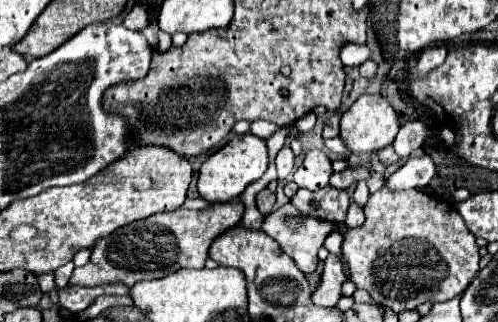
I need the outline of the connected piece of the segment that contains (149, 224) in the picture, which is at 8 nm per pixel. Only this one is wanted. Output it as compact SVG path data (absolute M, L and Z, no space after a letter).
M215 203L205 211L187 211L181 207L171 213L155 213L143 221L129 223L127 227L121 227L109 237L97 241L91 253L91 261L85 267L75 269L71 283L93 287L121 281L131 287L143 279L161 279L169 273L179 271L181 267L203 269L211 241L231 229L235 223L239 223L241 215L241 203Z

